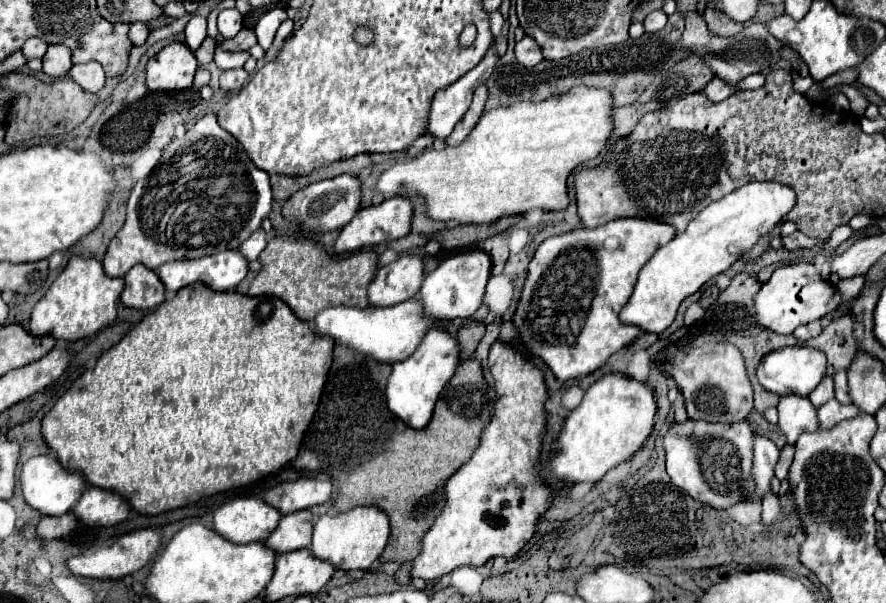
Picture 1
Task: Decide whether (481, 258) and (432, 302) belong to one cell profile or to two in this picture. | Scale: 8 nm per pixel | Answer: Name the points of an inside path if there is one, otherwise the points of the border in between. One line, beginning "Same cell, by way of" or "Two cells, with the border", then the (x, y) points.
Same cell, by way of (445, 268), (432, 297)

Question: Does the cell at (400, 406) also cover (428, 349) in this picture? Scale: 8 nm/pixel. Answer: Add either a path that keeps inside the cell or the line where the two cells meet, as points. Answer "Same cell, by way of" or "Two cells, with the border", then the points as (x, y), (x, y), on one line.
Same cell, by way of (406, 389), (420, 369)

